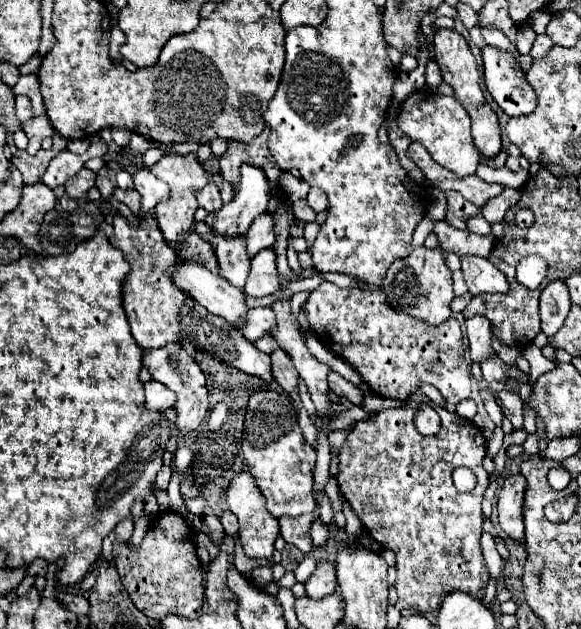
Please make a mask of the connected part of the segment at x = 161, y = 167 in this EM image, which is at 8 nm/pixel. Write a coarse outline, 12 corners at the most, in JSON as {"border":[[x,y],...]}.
{"border":[[194,153],[166,155],[150,171],[170,185],[156,213],[166,243],[194,225],[194,193],[208,173]]}

